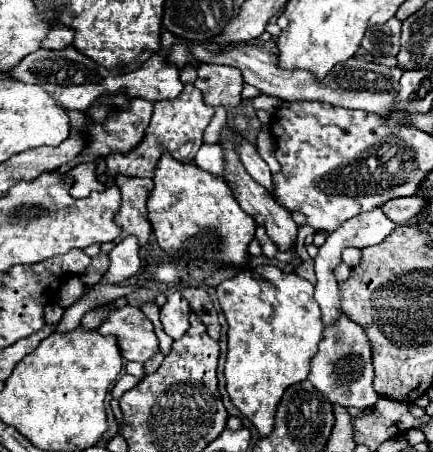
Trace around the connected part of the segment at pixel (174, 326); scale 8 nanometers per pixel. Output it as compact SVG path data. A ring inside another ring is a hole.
M173 292L167 298L165 306L161 308L163 332L173 340L177 340L179 336L183 336L183 332L187 332L187 324L189 324L187 312L189 312L189 304L179 292Z

